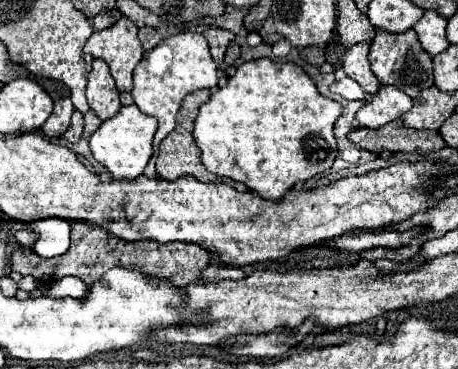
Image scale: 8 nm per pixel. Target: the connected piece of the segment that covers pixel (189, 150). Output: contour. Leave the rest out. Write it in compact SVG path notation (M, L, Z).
M197 90L193 94L189 94L183 104L181 104L181 110L177 112L177 126L175 130L161 142L159 146L159 156L157 156L157 174L159 178L163 180L175 180L175 178L181 178L181 176L195 176L199 182L225 182L223 178L219 176L213 176L211 172L207 172L201 164L201 158L199 158L199 148L193 140L193 122L195 122L195 116L199 112L199 106L203 102L209 100L209 90Z

